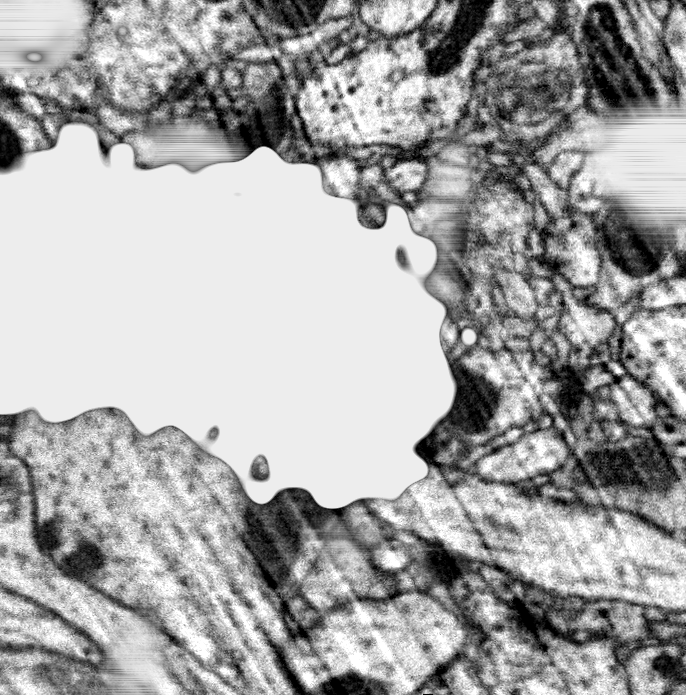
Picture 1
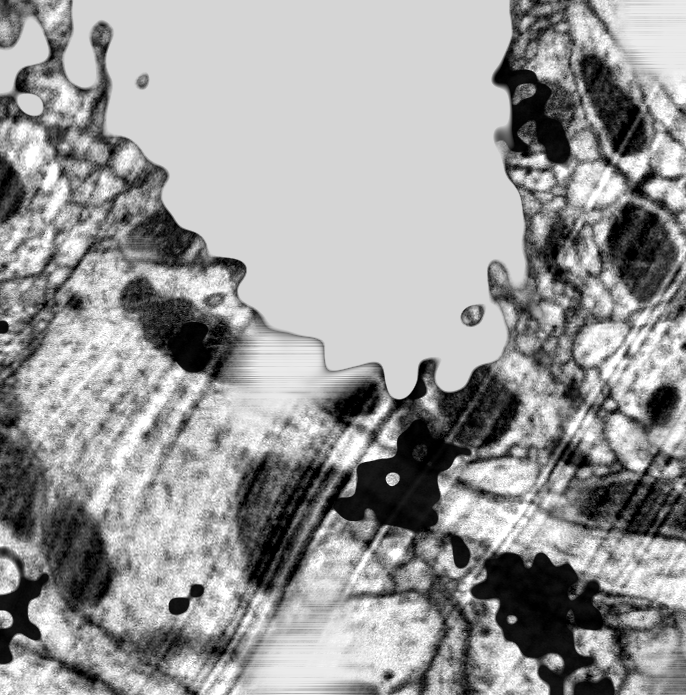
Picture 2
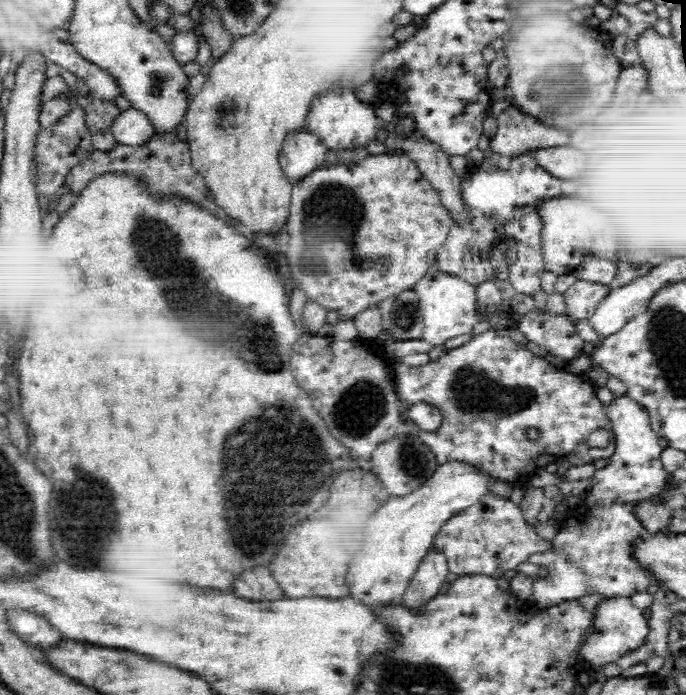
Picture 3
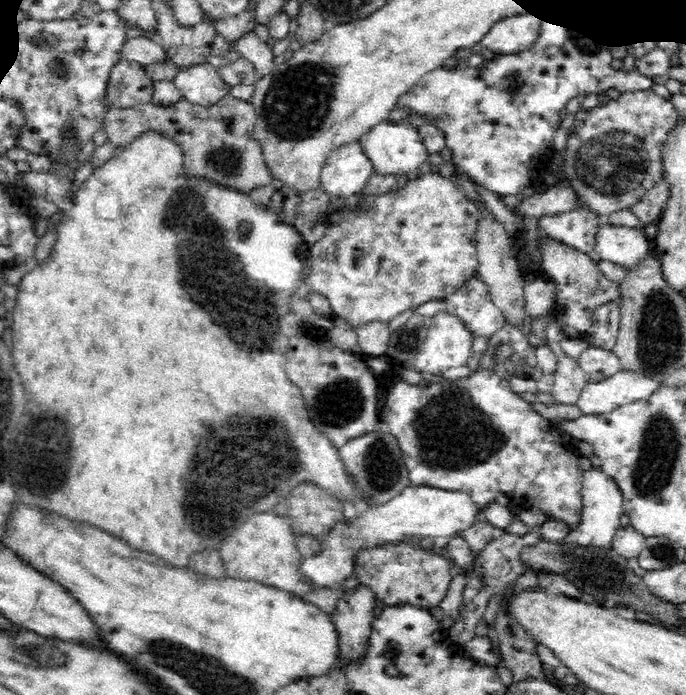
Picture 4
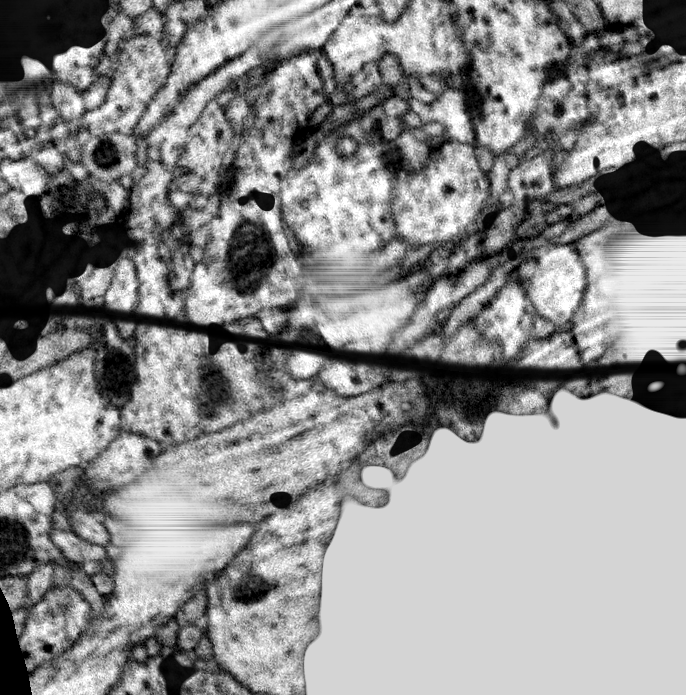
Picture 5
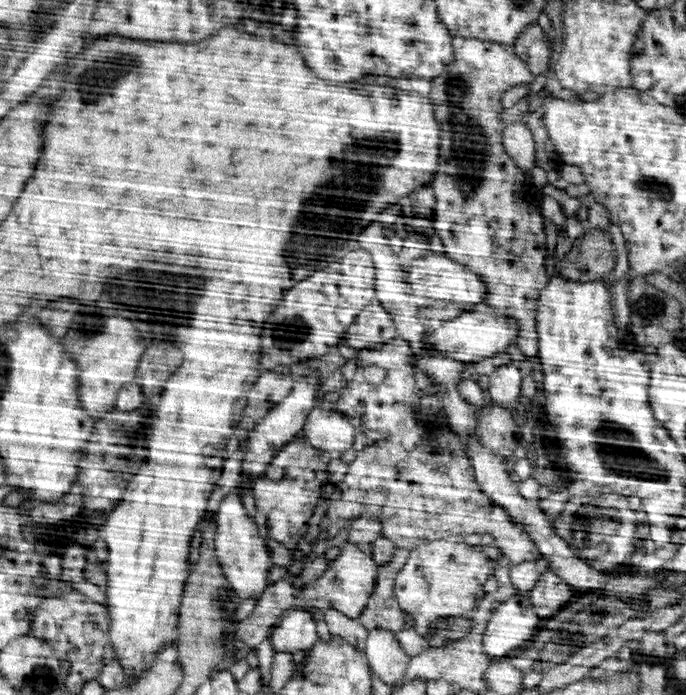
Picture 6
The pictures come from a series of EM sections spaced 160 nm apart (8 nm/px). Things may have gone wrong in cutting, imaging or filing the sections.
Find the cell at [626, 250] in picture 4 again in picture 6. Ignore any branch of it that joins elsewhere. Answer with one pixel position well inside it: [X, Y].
[511, 625]

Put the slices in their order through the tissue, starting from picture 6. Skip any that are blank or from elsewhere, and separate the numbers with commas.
6, 1, 2, 4, 3, 5

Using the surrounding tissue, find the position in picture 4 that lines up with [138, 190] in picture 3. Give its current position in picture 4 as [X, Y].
[189, 140]

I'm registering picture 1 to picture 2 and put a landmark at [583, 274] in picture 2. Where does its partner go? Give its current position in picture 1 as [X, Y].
[576, 261]

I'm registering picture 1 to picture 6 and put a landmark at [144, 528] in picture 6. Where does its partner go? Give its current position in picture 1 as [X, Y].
[521, 550]

